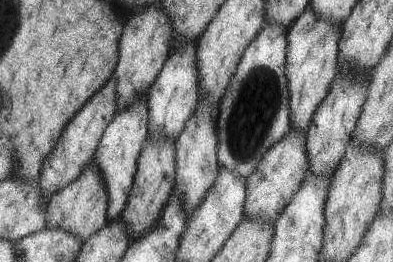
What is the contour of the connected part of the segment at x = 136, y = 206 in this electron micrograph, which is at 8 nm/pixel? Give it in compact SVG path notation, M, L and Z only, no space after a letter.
M151 137L143 143L141 153L135 163L135 174L125 208L120 217L129 225L129 242L141 235L141 231L149 231L157 221L163 205L167 203L171 190L174 188L175 177L175 139L169 137Z

